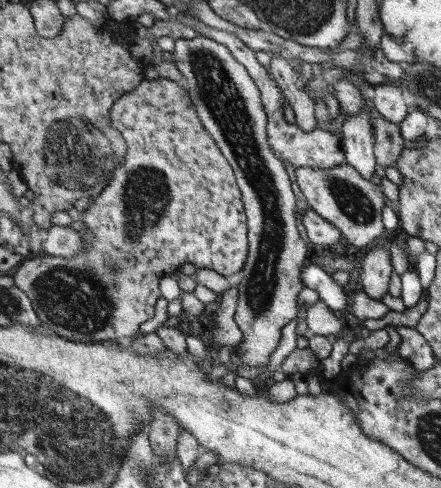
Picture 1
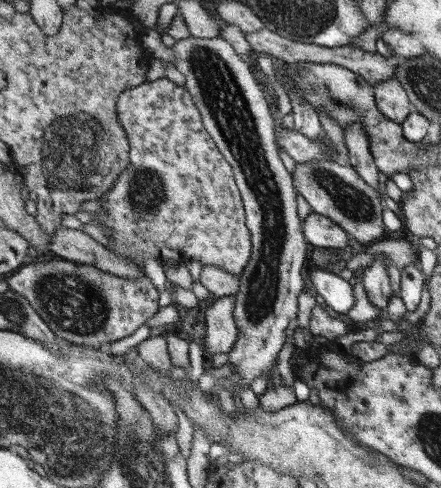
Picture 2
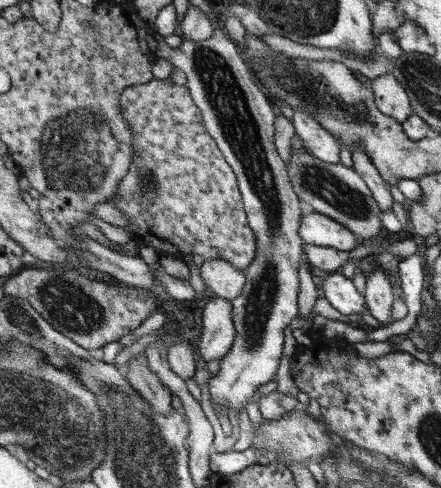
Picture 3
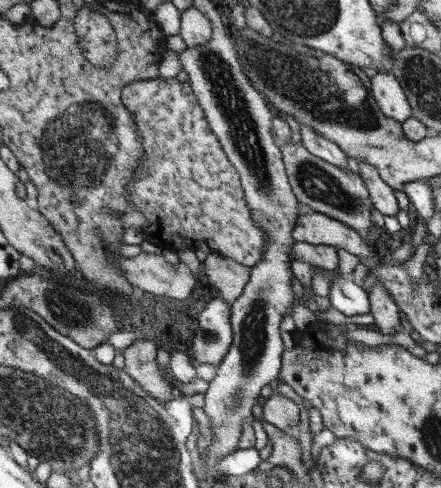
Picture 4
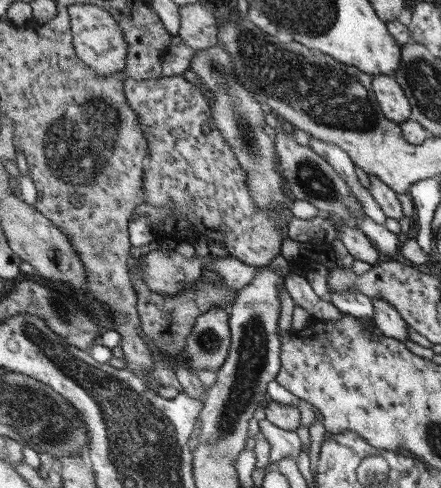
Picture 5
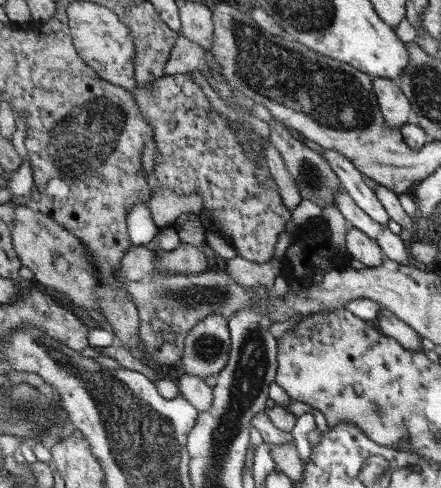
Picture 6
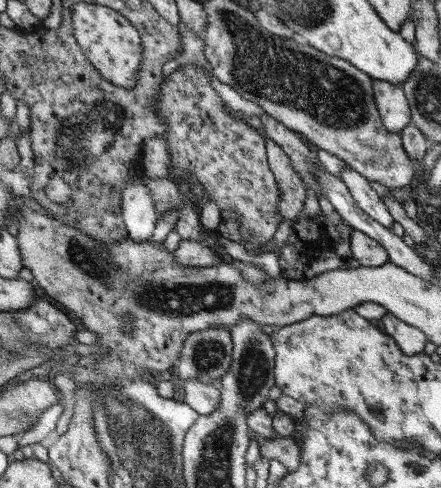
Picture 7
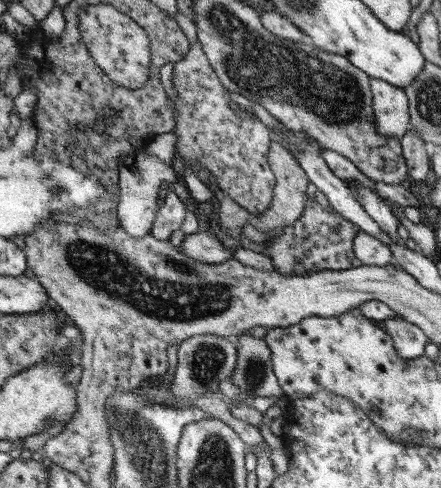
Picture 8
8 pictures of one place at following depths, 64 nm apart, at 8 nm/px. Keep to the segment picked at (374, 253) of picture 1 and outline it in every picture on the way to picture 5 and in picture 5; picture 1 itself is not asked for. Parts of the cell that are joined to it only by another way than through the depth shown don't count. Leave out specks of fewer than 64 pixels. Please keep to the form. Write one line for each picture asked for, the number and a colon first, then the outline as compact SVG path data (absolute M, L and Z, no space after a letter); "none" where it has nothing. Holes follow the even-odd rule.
2: M381 258L373 260L365 272L363 272L363 284L367 288L367 294L369 294L369 300L381 308L383 312L383 318L387 318L387 306L389 306L389 298L393 296L393 288L391 288L391 278L389 278L389 270L387 270L387 264Z
3: M367 270L367 294L365 300L369 304L369 312L375 320L383 322L385 326L389 326L393 322L391 314L393 314L393 302L395 292L393 292L393 282L389 280L389 274L385 270Z
4: M379 284L373 288L371 296L371 314L375 318L375 330L381 330L383 334L395 334L401 332L401 308L393 294L385 288L385 284Z
5: M375 298L375 318L373 318L373 328L377 332L383 332L387 338L395 338L395 340L409 340L409 322L403 318L403 314L389 304L383 298Z

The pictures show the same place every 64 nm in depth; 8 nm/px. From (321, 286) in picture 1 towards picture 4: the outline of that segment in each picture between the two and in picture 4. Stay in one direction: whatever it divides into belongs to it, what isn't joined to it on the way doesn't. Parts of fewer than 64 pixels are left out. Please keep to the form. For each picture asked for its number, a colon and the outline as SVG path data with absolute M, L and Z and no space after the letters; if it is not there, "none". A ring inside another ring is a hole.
2: M309 266L309 278L313 282L315 292L319 292L329 308L333 308L337 314L349 314L357 302L355 298L355 288L339 276L337 270L323 270L323 268L313 268Z
3: M331 274L323 278L321 288L325 290L325 298L327 302L341 314L361 314L367 312L367 300L365 294L361 294L361 290L357 288L355 280L349 280L343 274Z
4: M335 278L329 290L329 300L331 306L345 316L371 314L371 296L353 278Z

